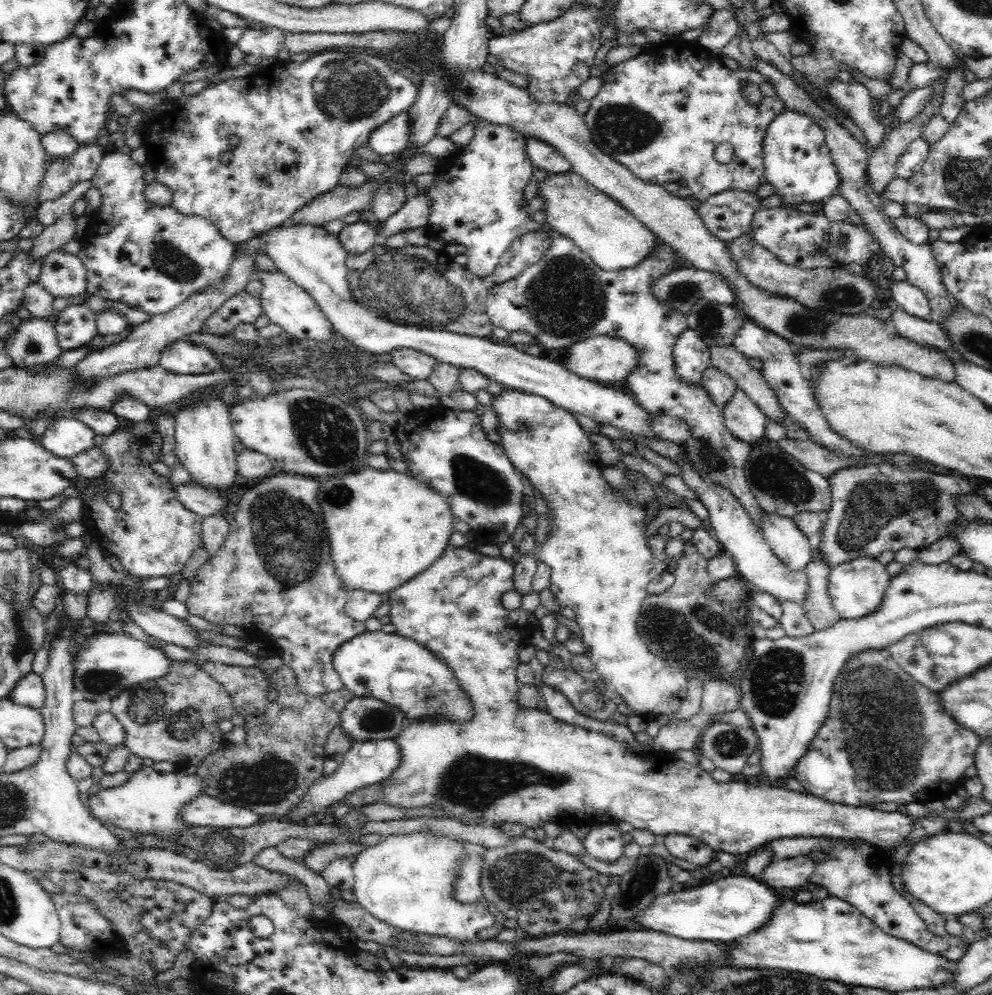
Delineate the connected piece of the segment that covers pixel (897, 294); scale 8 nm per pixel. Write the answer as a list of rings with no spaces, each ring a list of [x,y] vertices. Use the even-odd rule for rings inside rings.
[[[905,280],[893,281],[891,288],[897,308],[918,318],[930,320],[932,311],[928,297],[917,286],[912,286]]]

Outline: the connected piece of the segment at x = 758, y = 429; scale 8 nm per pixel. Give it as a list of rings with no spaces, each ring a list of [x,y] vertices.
[[[737,388],[725,404],[723,417],[729,432],[744,443],[754,444],[765,437],[767,416],[742,389]]]

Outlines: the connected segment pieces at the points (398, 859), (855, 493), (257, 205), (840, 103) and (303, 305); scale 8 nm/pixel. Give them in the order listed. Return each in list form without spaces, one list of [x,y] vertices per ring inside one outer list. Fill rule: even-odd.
[[[416,832],[416,833],[402,833],[400,835],[392,835],[387,836],[380,839],[378,844],[375,844],[371,847],[366,847],[364,850],[358,852],[356,856],[354,856],[354,862],[352,862],[352,888],[351,893],[355,898],[356,903],[360,904],[362,908],[366,909],[368,913],[370,913],[374,918],[378,920],[386,922],[389,926],[392,926],[394,929],[409,931],[412,933],[420,933],[422,935],[434,935],[434,936],[444,936],[448,937],[448,939],[452,939],[454,941],[460,941],[460,943],[470,943],[474,941],[482,940],[479,937],[480,930],[486,930],[486,928],[492,928],[495,922],[494,915],[484,906],[482,902],[460,902],[454,899],[454,880],[456,880],[456,876],[458,876],[458,866],[460,866],[460,862],[462,862],[462,840],[458,840],[455,836],[446,836],[446,835],[434,835],[432,832]]]
[[[870,464],[862,467],[844,467],[828,479],[832,492],[831,508],[825,515],[820,540],[812,546],[812,557],[818,555],[830,568],[854,560],[856,557],[876,557],[884,550],[915,548],[922,550],[938,539],[947,536],[947,528],[959,518],[955,501],[957,497],[973,492],[969,483],[959,477],[936,474],[928,468],[913,468],[912,472],[901,472],[900,468],[888,464]]]
[[[323,51],[322,53],[311,54],[310,58],[302,62],[280,61],[267,65],[262,71],[253,73],[241,78],[228,78],[218,81],[217,83],[208,85],[200,92],[187,96],[186,104],[179,106],[172,103],[169,112],[164,115],[158,115],[155,119],[151,119],[150,123],[143,124],[141,128],[142,145],[146,151],[147,163],[154,168],[154,180],[163,184],[170,191],[170,206],[176,211],[184,213],[184,215],[200,215],[204,219],[208,219],[225,239],[231,243],[246,242],[253,240],[256,236],[276,228],[280,224],[289,224],[292,214],[303,208],[304,204],[308,204],[316,196],[323,195],[325,192],[331,191],[339,184],[339,176],[344,166],[349,160],[355,156],[354,152],[361,146],[368,146],[369,136],[381,124],[391,120],[394,116],[407,112],[416,99],[416,85],[409,78],[398,74],[398,71],[386,66],[378,55],[372,51],[363,54],[342,54],[342,52]],[[230,136],[238,136],[238,144],[234,148],[230,148]],[[230,151],[230,159],[227,163],[221,161],[224,152]]]
[[[834,81],[828,87],[828,94],[832,104],[862,130],[865,137],[864,148],[876,150],[882,144],[884,133],[888,129],[873,116],[874,99],[870,97],[868,89],[862,83]]]
[[[255,267],[252,272],[252,279],[254,278],[261,283],[261,307],[272,324],[282,326],[284,332],[292,334],[294,338],[300,338],[304,343],[306,338],[320,342],[320,340],[328,340],[332,337],[333,328],[315,304],[314,299],[283,272],[260,270]]]

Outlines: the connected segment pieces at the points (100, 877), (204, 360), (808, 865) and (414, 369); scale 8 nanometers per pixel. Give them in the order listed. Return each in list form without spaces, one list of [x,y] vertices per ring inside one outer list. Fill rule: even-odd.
[[[96,867],[74,871],[73,873],[48,871],[47,875],[62,890],[67,893],[74,892],[90,901],[96,911],[100,912],[104,919],[111,922],[116,932],[124,939],[123,946],[126,946],[134,957],[137,956],[142,961],[150,960],[152,962],[153,971],[156,975],[170,968],[183,949],[190,948],[194,929],[201,926],[212,912],[213,902],[209,896],[172,881],[138,879],[130,874],[114,874]]]
[[[185,337],[170,342],[162,350],[158,364],[177,375],[203,375],[220,369],[211,351],[188,342]]]
[[[798,855],[791,859],[775,859],[759,878],[772,888],[795,888],[810,880],[816,863],[809,855]]]
[[[396,348],[390,352],[391,363],[415,380],[427,380],[436,364],[434,357],[410,348]]]

